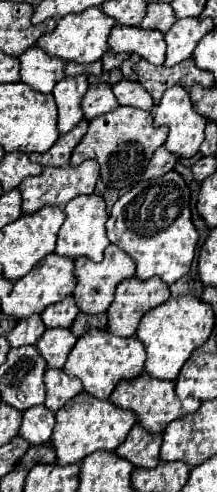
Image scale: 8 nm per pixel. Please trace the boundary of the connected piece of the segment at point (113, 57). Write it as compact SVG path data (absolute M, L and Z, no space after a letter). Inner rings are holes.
M109 50L109 52L105 52L103 54L103 58L101 58L101 62L103 62L103 70L113 70L113 68L119 68L121 66L121 62L127 58L127 52L113 52L113 50Z

